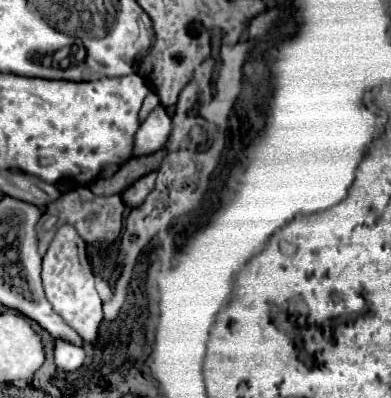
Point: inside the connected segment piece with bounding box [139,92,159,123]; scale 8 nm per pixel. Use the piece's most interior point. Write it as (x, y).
(151, 101)

